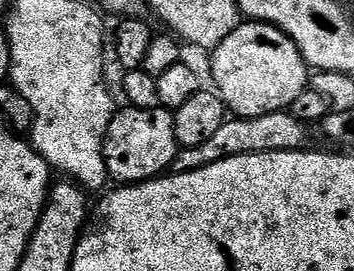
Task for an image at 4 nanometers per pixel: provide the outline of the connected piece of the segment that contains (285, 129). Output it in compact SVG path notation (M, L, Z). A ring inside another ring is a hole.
M279 110L266 116L254 116L253 118L229 117L203 144L194 148L180 148L176 151L174 163L175 173L194 172L198 168L206 168L210 164L218 164L218 160L226 160L234 156L246 156L247 154L265 154L266 152L290 152L302 150L309 145L309 127L303 126L290 112Z

